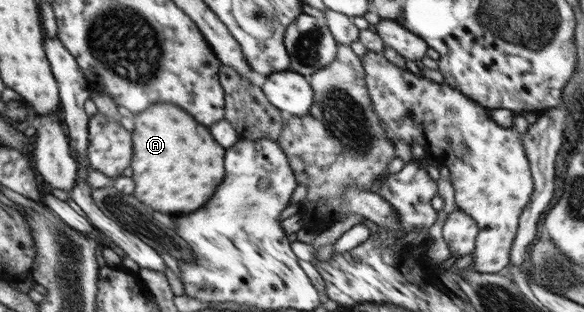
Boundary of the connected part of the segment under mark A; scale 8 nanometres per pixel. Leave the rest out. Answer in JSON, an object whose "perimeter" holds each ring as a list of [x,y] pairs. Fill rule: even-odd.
{"perimeter":[[[152,104],[146,108],[146,112],[135,114],[134,119],[134,132],[131,134],[134,142],[131,166],[134,174],[131,178],[136,184],[136,192],[133,193],[135,198],[152,210],[164,214],[182,216],[202,208],[224,178],[224,148],[212,138],[206,126],[198,124],[188,112],[174,104]]]}

